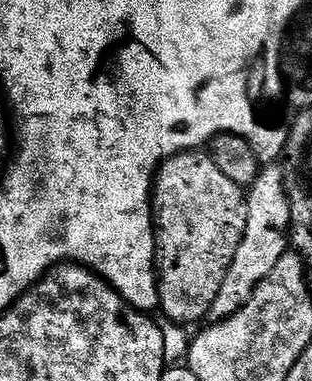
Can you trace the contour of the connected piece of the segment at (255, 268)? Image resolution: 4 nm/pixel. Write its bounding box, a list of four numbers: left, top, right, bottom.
[213,166,291,317]

